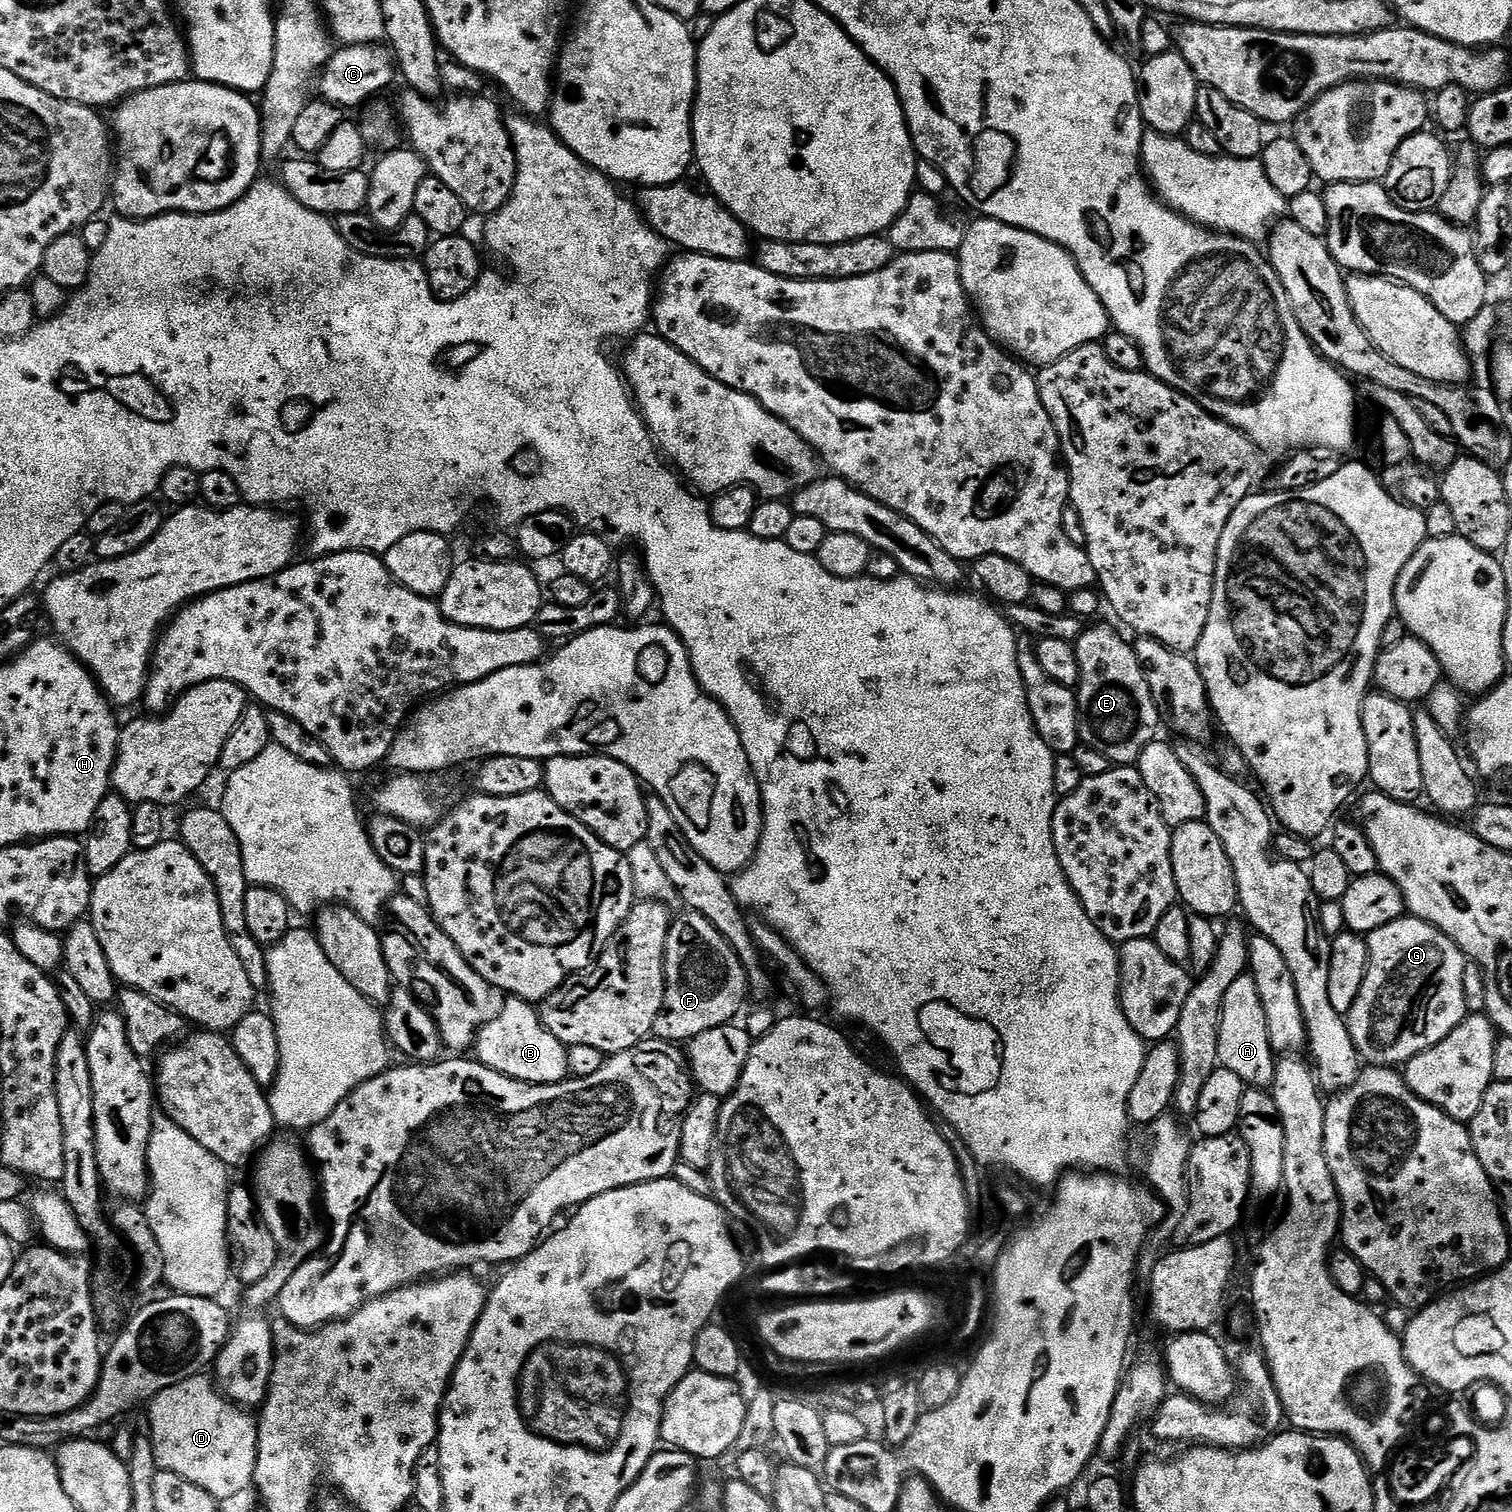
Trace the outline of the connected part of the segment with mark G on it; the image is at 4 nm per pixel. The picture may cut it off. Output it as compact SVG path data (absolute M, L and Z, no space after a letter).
M1411 914L1367 933L1366 939L1368 969L1358 998L1346 1017L1350 1038L1357 1056L1365 1065L1395 1069L1422 1054L1422 1050L1430 1050L1430 1046L1442 1042L1442 1038L1446 1038L1446 1034L1450 1034L1450 1030L1457 1028L1469 1015L1466 998L1462 994L1466 957L1446 934Z

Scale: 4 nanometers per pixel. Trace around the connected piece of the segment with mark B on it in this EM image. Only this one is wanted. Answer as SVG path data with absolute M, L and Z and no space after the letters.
M505 999L498 1011L476 1034L475 1059L487 1068L527 1084L558 1084L568 1076L568 1048L542 1026L529 1001Z

